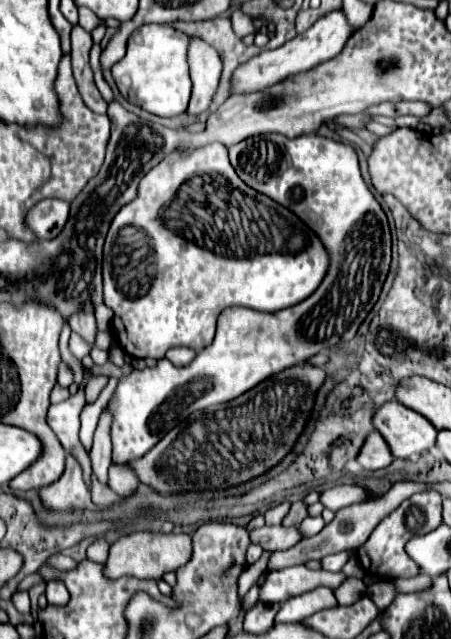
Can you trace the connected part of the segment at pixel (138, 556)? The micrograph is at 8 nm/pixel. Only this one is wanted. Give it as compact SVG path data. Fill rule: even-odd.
M132 533L122 539L118 539L110 547L108 561L104 563L104 575L108 579L120 579L124 575L136 577L136 579L162 579L164 573L176 571L184 563L192 559L192 537L190 535L174 535L174 533Z

